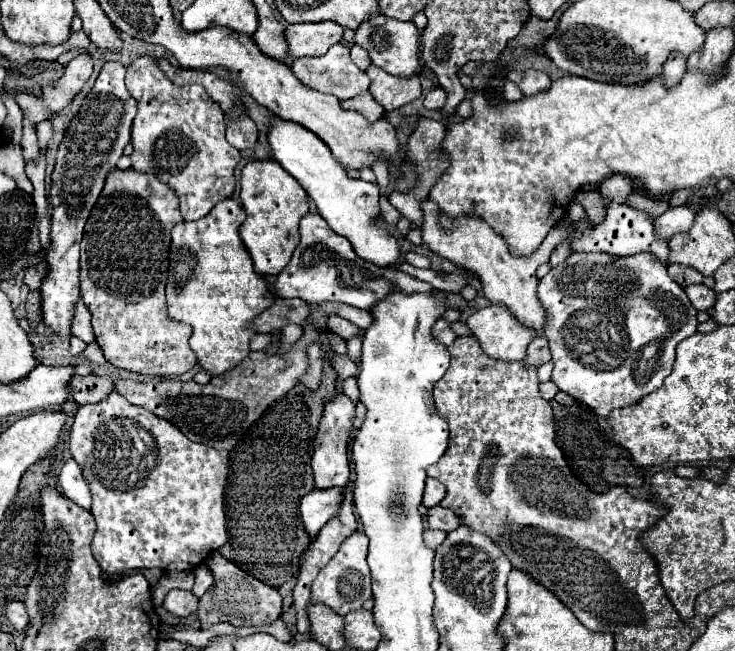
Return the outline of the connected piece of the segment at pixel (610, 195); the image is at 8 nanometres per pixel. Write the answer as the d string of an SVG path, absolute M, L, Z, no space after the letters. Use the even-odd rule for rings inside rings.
M608 178L606 182L602 182L602 186L598 186L600 194L606 200L616 200L620 204L626 202L626 196L632 192L632 182L630 178Z

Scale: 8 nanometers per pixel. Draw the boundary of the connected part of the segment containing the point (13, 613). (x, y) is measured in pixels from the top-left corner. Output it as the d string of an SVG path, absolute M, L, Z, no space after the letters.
M12 600L12 602L6 606L6 618L12 622L12 626L14 626L16 630L22 630L22 628L28 624L28 614L26 614L24 602Z

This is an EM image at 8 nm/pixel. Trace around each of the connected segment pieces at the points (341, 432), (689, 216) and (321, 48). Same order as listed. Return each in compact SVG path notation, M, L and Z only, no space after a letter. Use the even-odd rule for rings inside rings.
M336 392L324 406L322 422L314 442L314 456L312 456L312 470L316 488L332 488L344 486L350 480L350 460L348 460L348 444L352 440L354 430L354 402L346 396Z
M682 206L682 208L670 208L666 210L662 216L658 216L658 238L668 240L678 232L686 232L692 228L692 222L696 218L696 212L692 212L690 208Z
M334 22L320 24L286 24L284 36L288 42L288 56L298 60L304 56L324 56L328 48L342 42L344 28Z

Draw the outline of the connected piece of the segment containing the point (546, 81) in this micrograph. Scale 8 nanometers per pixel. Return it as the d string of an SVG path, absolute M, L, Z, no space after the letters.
M528 68L528 70L522 70L522 78L518 82L518 88L522 90L522 94L530 96L530 94L536 94L544 88L550 86L550 78L544 70L534 70L534 68Z

